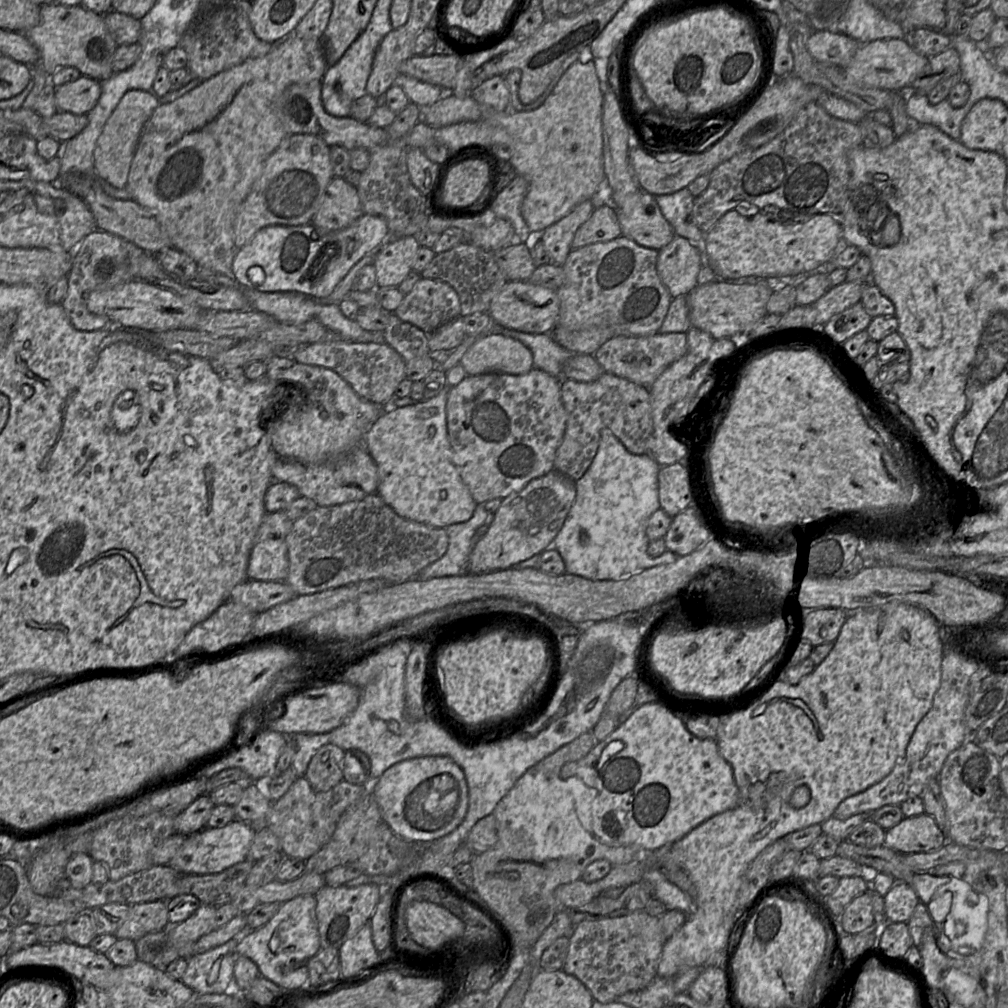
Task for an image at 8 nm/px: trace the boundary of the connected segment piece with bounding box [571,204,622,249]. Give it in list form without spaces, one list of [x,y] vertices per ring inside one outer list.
[[[602,205],[594,208],[589,218],[574,234],[571,248],[608,242],[622,235],[617,212],[613,205]]]

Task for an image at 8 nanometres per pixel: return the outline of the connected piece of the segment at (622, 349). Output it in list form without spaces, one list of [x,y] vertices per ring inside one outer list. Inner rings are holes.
[[[655,333],[649,336],[616,335],[603,343],[594,358],[605,372],[627,379],[647,389],[674,362],[688,352],[687,335],[678,333]]]

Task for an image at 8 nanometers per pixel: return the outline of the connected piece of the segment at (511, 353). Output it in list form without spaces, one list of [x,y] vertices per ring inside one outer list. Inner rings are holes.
[[[503,334],[480,337],[463,354],[460,364],[471,376],[492,372],[522,375],[534,367],[529,348]]]

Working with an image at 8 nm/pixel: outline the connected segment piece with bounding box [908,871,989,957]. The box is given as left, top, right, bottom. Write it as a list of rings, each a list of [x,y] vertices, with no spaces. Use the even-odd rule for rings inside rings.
[[[932,871],[914,873],[908,882],[915,889],[920,901],[928,907],[938,929],[937,941],[942,932],[948,935],[951,941],[959,941],[955,954],[940,948],[944,954],[950,957],[968,956],[982,948],[988,926],[989,910],[989,901],[984,894],[975,891],[964,880],[953,876],[937,876]]]

